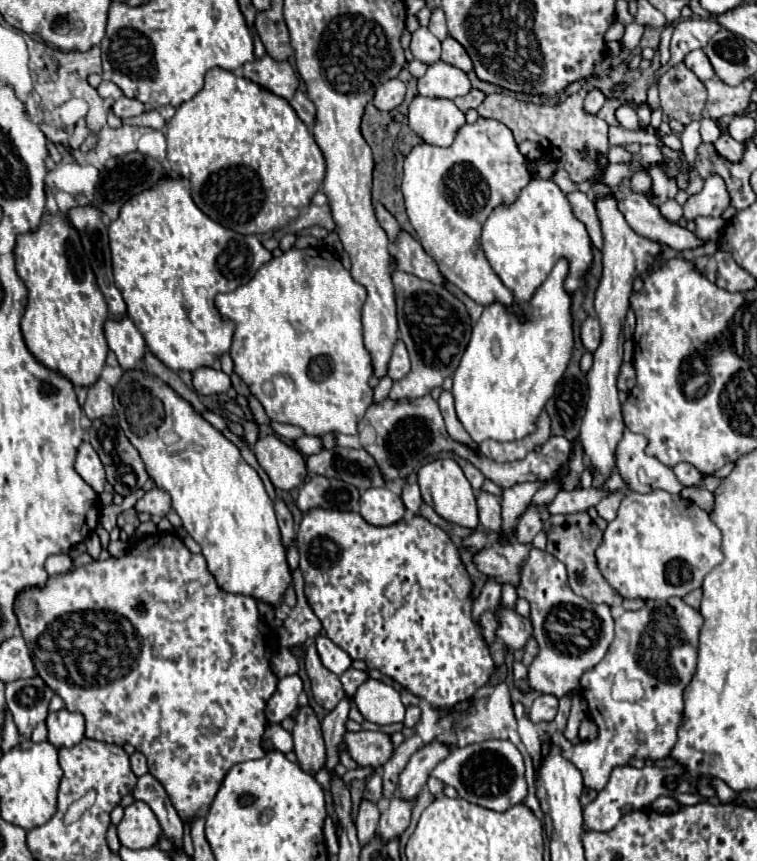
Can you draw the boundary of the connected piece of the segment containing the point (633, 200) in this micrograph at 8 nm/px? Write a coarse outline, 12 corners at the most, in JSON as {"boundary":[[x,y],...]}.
{"boundary":[[613,189],[631,229],[683,251],[701,245],[693,231],[667,223],[649,199]]}

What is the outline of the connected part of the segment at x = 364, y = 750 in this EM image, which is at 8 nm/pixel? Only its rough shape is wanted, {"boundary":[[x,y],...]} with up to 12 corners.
{"boundary":[[347,731],[347,753],[359,767],[381,767],[393,753],[389,735]]}

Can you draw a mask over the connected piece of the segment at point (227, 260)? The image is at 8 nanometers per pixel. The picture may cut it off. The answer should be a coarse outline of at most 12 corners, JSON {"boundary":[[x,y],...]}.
{"boundary":[[173,177],[108,228],[115,285],[173,371],[213,367],[213,307],[273,255]]}

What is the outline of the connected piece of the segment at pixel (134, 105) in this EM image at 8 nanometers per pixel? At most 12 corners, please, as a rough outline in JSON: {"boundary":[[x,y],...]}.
{"boundary":[[129,97],[113,101],[111,111],[121,117],[135,117],[145,105]]}

